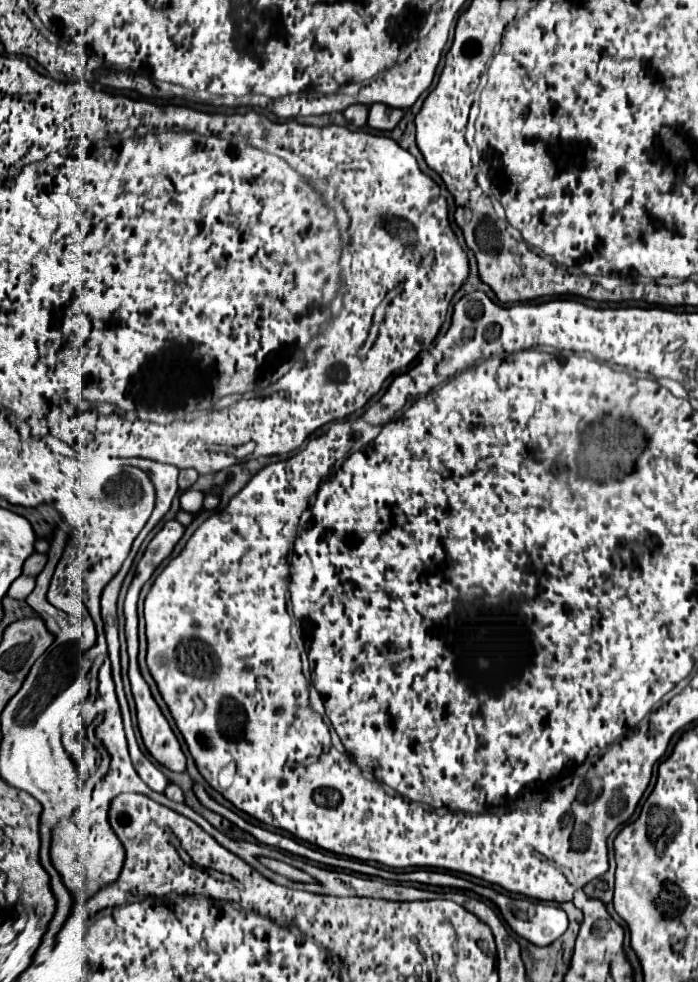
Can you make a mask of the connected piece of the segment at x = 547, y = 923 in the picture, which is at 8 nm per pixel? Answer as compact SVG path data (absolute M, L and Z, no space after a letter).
M474 887L482 897L490 897L502 911L508 925L530 943L544 947L564 935L568 929L568 917L558 905L532 901L532 899L510 899L504 893L486 887Z

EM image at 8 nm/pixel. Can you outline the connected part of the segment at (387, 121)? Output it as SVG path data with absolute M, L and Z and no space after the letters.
M372 105L368 113L368 125L378 131L390 131L402 119L404 111L388 109L388 105Z

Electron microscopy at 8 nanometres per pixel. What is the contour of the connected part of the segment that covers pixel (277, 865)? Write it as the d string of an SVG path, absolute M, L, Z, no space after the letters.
M260 857L260 863L264 863L264 867L268 867L270 871L278 873L278 875L284 875L292 881L298 881L298 883L316 883L314 877L310 877L308 873L288 865L288 863L282 863L282 861L276 861L276 859L268 859L268 857Z

